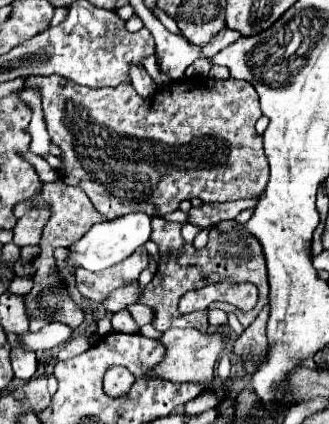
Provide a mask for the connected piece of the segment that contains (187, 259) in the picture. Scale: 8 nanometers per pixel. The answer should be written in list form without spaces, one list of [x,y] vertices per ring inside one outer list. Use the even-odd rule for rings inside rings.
[[[153,217],[151,219],[151,241],[159,247],[159,267],[155,277],[151,279],[151,283],[145,289],[139,289],[139,283],[129,283],[127,287],[121,287],[119,291],[113,291],[109,295],[109,299],[103,301],[103,307],[111,313],[121,311],[123,307],[131,305],[131,303],[143,303],[147,307],[151,307],[155,311],[155,319],[153,319],[153,327],[157,331],[165,331],[169,327],[193,327],[197,331],[207,331],[209,323],[207,317],[191,317],[191,315],[181,315],[177,309],[177,303],[181,299],[181,295],[189,289],[195,287],[203,287],[207,283],[219,283],[219,281],[231,281],[231,283],[243,283],[249,281],[253,285],[257,285],[259,289],[259,303],[255,309],[241,313],[235,307],[225,309],[227,313],[235,313],[237,319],[241,321],[243,327],[247,327],[251,321],[255,321],[257,313],[265,307],[265,303],[269,301],[269,285],[267,285],[267,267],[265,267],[265,259],[263,259],[263,249],[259,247],[259,241],[251,235],[247,235],[247,231],[217,231],[217,227],[209,229],[209,241],[207,247],[203,249],[195,249],[193,245],[185,243],[181,237],[181,223],[169,223],[161,217]],[[169,251],[179,251],[179,255],[167,255]]]

